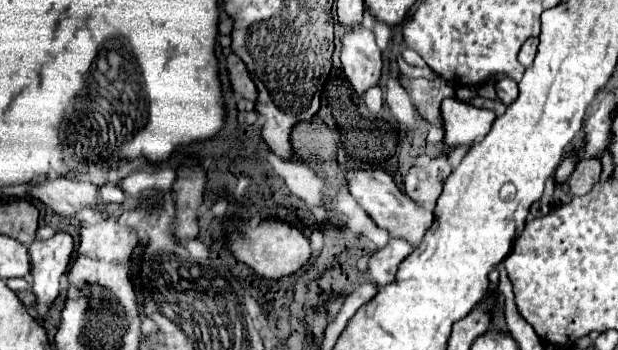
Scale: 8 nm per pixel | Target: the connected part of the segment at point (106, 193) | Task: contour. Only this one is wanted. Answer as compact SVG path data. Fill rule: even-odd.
M104 184L100 192L102 192L104 202L122 202L122 200L124 200L122 190L120 190L116 184Z

